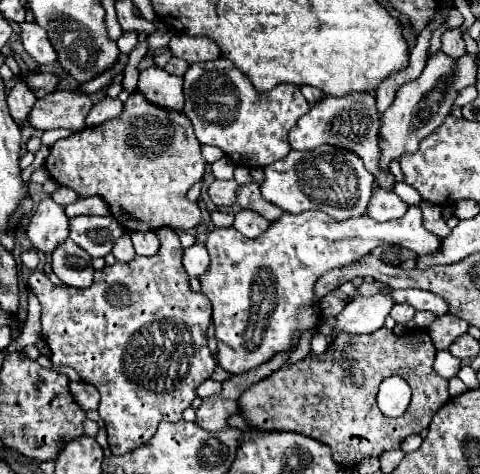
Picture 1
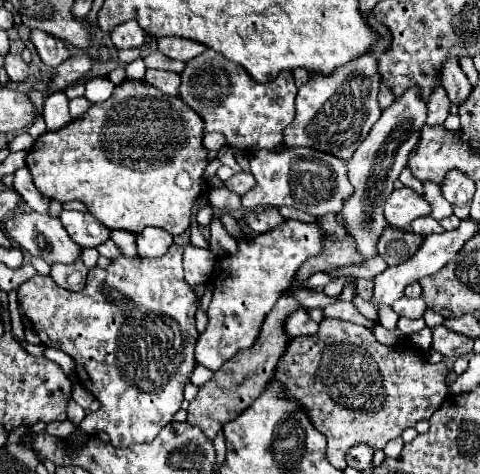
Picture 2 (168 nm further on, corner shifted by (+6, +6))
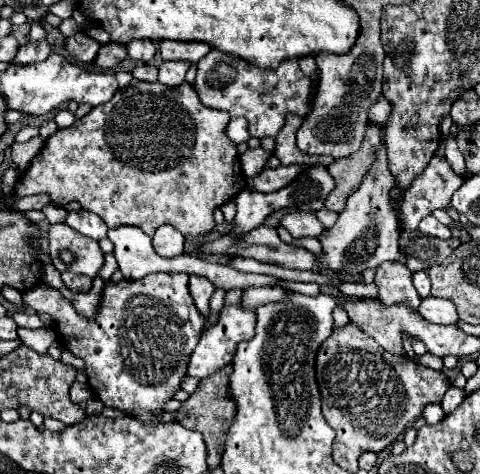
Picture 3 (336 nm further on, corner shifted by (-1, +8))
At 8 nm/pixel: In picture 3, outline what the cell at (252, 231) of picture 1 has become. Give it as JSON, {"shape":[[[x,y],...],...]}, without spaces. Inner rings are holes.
{"shape":[[[292,212],[282,218],[282,226],[294,236],[294,238],[304,238],[304,236],[314,236],[318,238],[324,232],[322,222],[316,218],[312,212]]]}

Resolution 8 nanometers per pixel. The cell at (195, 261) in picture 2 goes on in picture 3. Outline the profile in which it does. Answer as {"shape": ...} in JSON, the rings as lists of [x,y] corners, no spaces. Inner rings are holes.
{"shape":[[[190,276],[188,282],[188,290],[192,292],[192,300],[196,302],[196,308],[202,312],[202,316],[210,314],[210,296],[214,292],[214,284],[210,284],[210,280],[200,278],[200,276]]]}

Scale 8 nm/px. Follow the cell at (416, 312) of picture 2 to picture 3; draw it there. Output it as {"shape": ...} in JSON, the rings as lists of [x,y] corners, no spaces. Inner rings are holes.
{"shape":[[[428,296],[422,300],[418,312],[428,320],[428,322],[434,322],[434,324],[458,324],[458,312],[456,312],[456,306],[452,304],[452,300],[444,300],[444,298],[434,298],[434,296]]]}

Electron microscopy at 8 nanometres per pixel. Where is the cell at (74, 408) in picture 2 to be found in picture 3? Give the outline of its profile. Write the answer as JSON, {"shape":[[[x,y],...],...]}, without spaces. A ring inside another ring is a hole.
{"shape":[[[74,382],[74,384],[70,386],[70,398],[72,398],[74,404],[84,406],[84,402],[86,402],[90,396],[92,396],[92,390],[90,390],[88,386],[82,386],[82,384],[78,384],[78,382]]]}

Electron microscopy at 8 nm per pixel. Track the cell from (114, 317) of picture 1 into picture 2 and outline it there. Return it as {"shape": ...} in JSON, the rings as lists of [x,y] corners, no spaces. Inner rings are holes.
{"shape":[[[173,244],[161,258],[117,258],[111,260],[107,268],[91,268],[81,292],[65,290],[57,286],[51,276],[41,274],[23,282],[17,290],[23,314],[33,322],[33,330],[39,334],[43,346],[67,352],[77,364],[75,372],[81,386],[87,388],[101,404],[97,412],[83,418],[79,428],[87,434],[109,434],[111,444],[117,448],[151,442],[159,430],[173,420],[173,414],[183,402],[183,388],[197,366],[197,294],[191,286],[185,286],[181,258],[183,246]]]}

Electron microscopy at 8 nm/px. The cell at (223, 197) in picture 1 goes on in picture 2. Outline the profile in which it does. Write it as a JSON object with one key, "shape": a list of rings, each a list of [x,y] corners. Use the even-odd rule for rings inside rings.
{"shape":[[[239,172],[239,174],[233,174],[227,182],[223,182],[225,188],[233,190],[235,194],[243,196],[247,190],[251,190],[255,186],[255,178],[253,174],[245,174],[245,172]]]}

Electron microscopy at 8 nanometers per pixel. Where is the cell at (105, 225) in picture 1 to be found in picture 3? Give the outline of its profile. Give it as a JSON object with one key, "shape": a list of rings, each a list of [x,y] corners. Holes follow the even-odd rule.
{"shape":[[[78,210],[78,212],[68,212],[66,220],[64,220],[72,230],[88,236],[88,238],[94,238],[94,240],[102,240],[106,238],[106,232],[108,232],[108,226],[104,224],[104,220],[88,210]]]}

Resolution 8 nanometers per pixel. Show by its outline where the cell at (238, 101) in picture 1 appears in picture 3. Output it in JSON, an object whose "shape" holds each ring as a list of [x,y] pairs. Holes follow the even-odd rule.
{"shape":[[[212,48],[198,62],[198,76],[194,88],[208,108],[224,110],[232,118],[244,116],[250,124],[250,136],[266,138],[280,132],[288,112],[298,112],[300,116],[308,114],[312,80],[300,72],[298,60],[294,58],[282,60],[276,70],[260,70],[238,56]]]}

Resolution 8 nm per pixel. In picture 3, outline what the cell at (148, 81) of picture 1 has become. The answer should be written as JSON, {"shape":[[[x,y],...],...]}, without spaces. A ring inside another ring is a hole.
{"shape":[[[180,60],[180,62],[162,62],[160,66],[160,76],[158,82],[166,84],[166,86],[178,86],[184,82],[184,76],[188,72],[190,64]]]}

